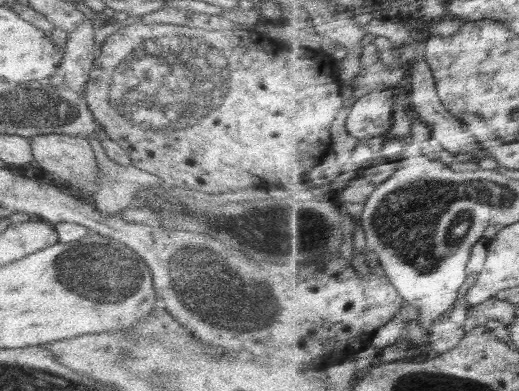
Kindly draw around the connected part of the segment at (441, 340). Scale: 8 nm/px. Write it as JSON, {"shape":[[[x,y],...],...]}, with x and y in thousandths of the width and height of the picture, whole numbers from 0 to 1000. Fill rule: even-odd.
{"shape":[[[855,811],[850,826],[832,836],[825,882],[830,887],[827,913],[840,916],[875,895],[900,857],[896,836],[886,836],[871,813]]]}

